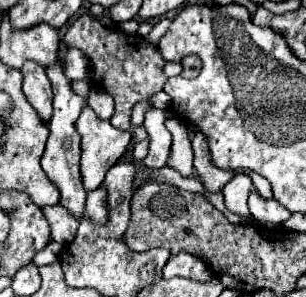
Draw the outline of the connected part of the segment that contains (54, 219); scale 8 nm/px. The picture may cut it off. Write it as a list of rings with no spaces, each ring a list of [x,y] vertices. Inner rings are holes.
[[[57,203],[53,207],[45,207],[43,213],[51,225],[51,241],[73,241],[75,239],[79,221],[71,219],[71,215],[67,215],[65,207],[61,207]]]

